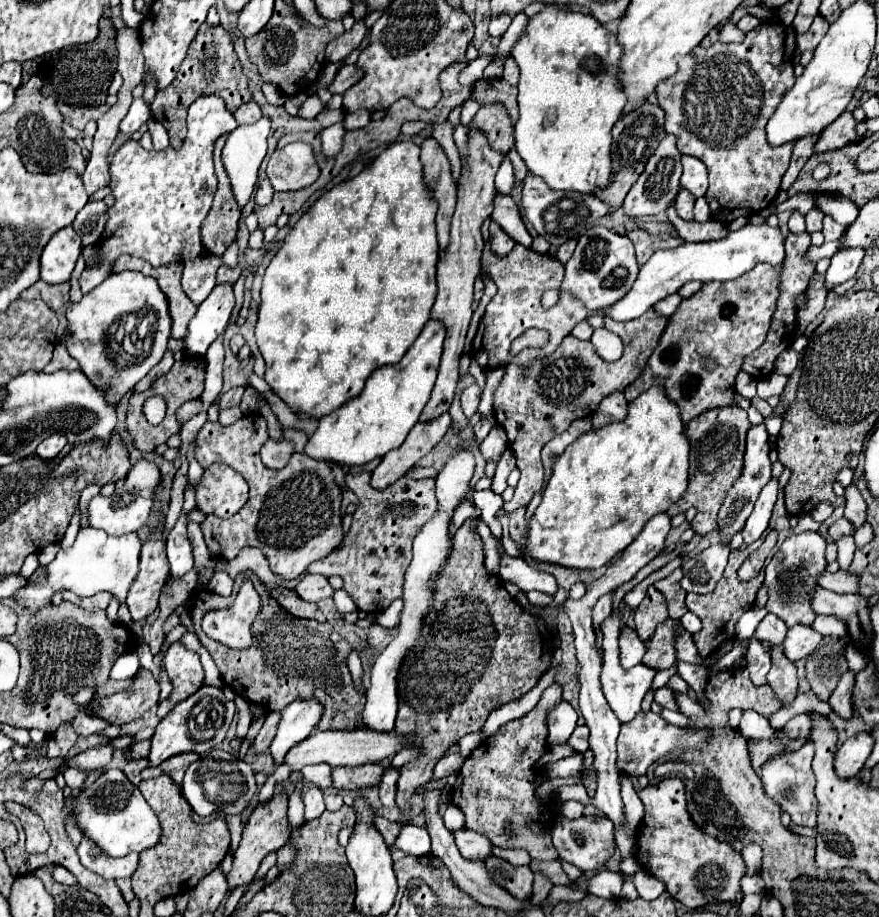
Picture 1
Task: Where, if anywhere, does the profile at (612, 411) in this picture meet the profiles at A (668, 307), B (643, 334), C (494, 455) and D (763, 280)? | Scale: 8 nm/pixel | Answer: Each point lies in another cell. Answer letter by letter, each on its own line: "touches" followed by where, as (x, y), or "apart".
A: apart
B: touches (604, 398)
C: apart
D: touches (624, 398)

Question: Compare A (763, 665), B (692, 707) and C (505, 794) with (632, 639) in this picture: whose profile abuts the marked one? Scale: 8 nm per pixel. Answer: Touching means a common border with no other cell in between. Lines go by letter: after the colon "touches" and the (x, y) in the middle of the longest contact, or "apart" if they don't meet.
A: apart
B: apart
C: apart

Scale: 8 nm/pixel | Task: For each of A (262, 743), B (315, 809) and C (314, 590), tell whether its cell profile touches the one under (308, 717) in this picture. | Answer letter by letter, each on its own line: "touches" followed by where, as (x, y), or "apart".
A: touches (276, 729)
B: apart
C: apart

